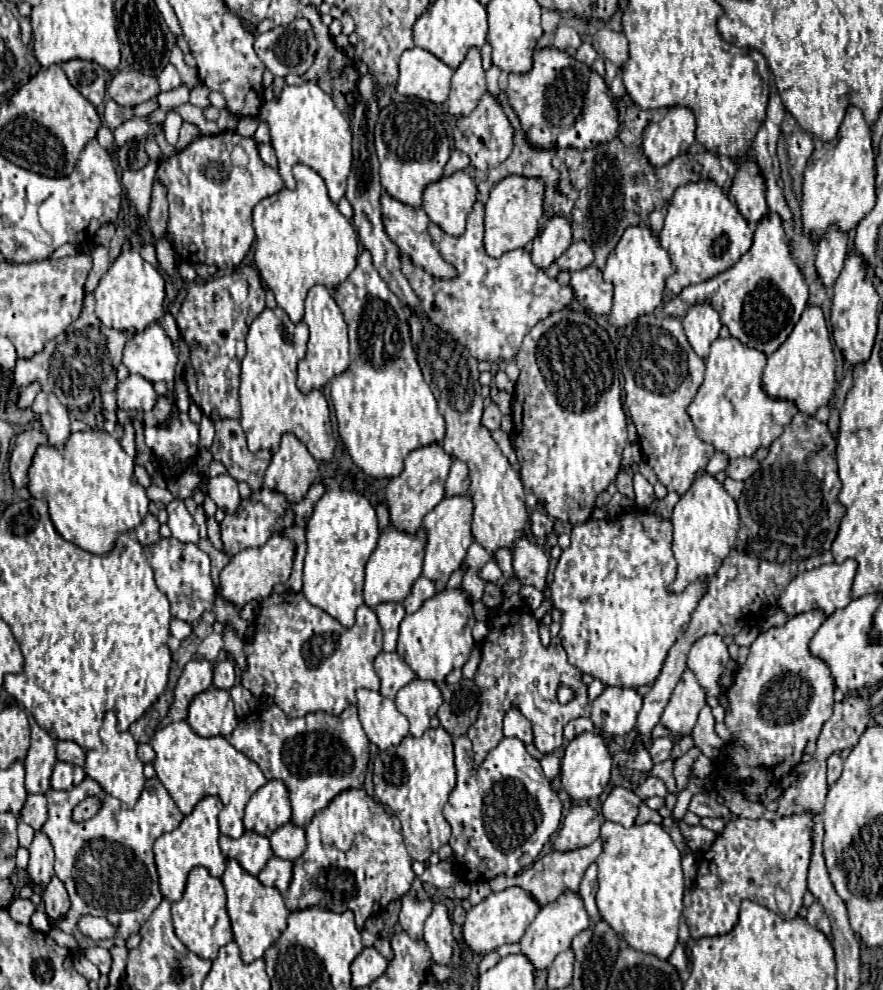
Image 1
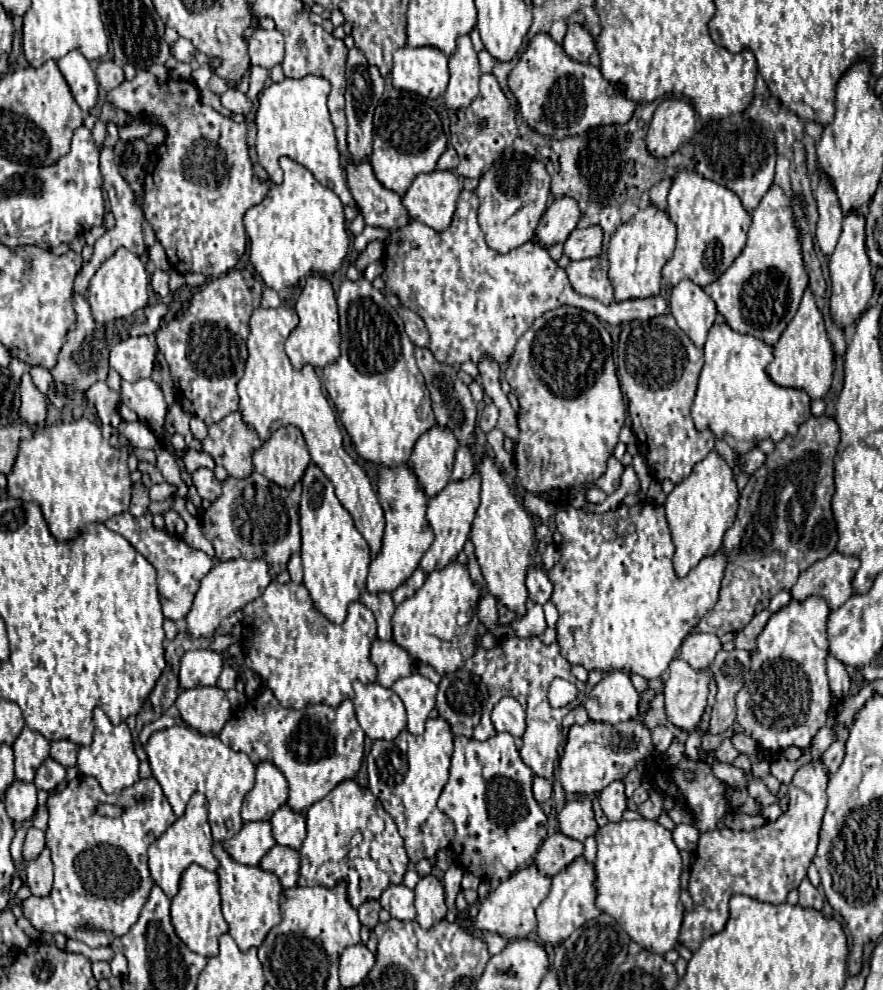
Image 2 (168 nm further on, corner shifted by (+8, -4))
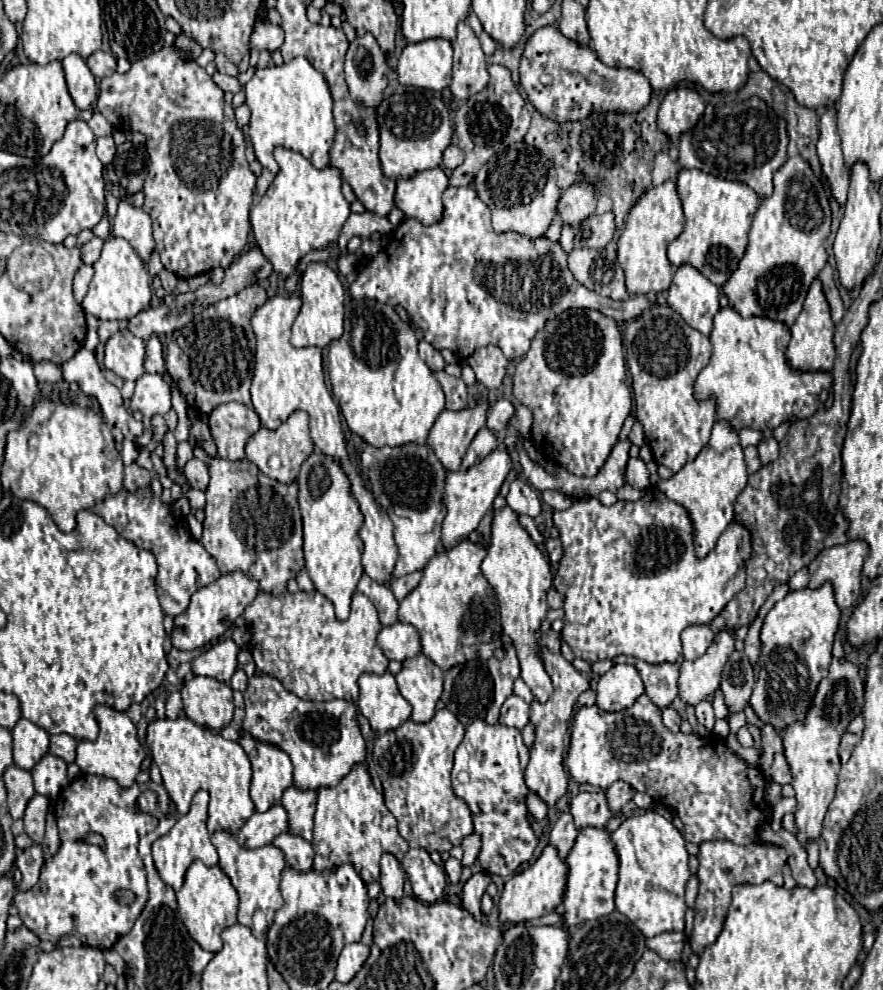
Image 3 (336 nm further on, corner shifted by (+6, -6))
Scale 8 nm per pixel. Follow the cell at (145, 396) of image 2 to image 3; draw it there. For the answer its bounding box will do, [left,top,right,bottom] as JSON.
[130,374,172,418]

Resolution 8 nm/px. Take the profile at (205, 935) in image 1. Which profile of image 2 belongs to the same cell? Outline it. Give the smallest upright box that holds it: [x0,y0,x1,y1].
[172,864,228,958]

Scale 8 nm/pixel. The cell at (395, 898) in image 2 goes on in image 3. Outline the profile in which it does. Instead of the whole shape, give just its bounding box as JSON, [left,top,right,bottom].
[380,852,406,898]

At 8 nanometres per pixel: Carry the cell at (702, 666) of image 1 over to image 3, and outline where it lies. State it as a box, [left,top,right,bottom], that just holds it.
[682,624,714,660]

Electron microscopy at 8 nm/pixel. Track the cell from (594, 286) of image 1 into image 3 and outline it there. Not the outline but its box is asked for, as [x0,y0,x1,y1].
[568,242,628,300]

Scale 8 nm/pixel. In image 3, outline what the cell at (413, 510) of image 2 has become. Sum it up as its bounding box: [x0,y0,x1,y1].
[360,444,448,578]

